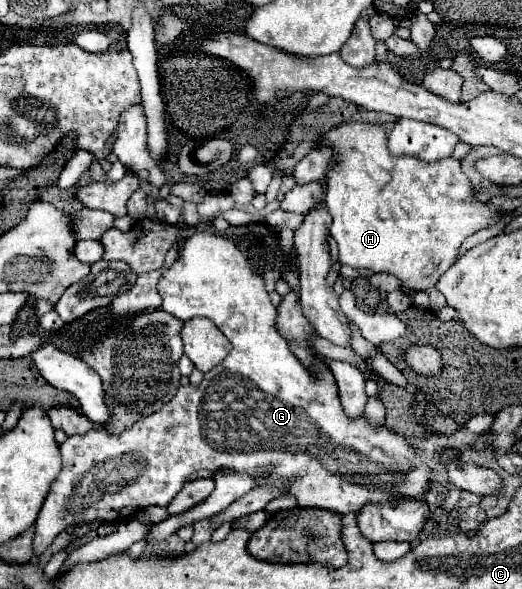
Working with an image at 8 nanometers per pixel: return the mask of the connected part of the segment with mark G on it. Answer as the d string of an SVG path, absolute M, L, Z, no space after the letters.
M196 231L190 237L186 237L186 241L182 245L182 251L178 253L178 259L166 271L166 275L160 279L158 293L162 297L162 309L168 311L174 317L208 317L222 333L228 333L228 341L232 343L232 351L228 353L228 357L220 365L216 365L214 369L210 369L204 375L200 385L190 383L186 387L180 387L176 397L170 403L166 403L160 411L152 413L150 417L140 419L138 423L134 423L130 429L122 431L120 435L110 435L102 427L96 425L88 433L72 435L62 443L62 447L60 447L60 451L62 451L62 473L58 475L58 481L52 483L50 495L46 497L46 501L44 501L44 505L42 505L40 513L38 513L36 525L34 525L36 527L36 535L34 535L34 553L36 555L42 555L52 545L56 535L60 531L64 531L66 527L74 525L74 523L86 523L86 521L88 523L94 523L94 521L120 523L120 521L126 521L128 517L134 517L138 511L142 511L146 507L154 507L154 505L166 507L170 503L170 499L180 491L186 477L190 473L196 473L196 471L216 473L216 471L224 469L224 471L236 471L236 473L254 475L256 487L266 487L266 485L274 485L274 483L286 485L284 495L294 495L300 507L322 507L322 509L332 509L332 511L338 511L338 513L358 511L358 507L364 507L366 503L382 503L382 501L392 501L392 499L424 499L424 495L428 493L428 489L432 485L432 469L420 457L418 449L414 445L410 445L404 435L398 435L398 431L392 431L386 425L370 423L366 419L366 415L360 415L356 419L346 415L346 411L344 411L344 407L340 403L340 397L338 397L338 385L336 385L334 375L330 373L328 365L326 365L326 373L320 373L320 371L314 373L294 355L294 351L290 349L290 341L286 337L282 337L278 327L276 327L278 311L270 303L270 295L264 289L262 275L258 271L254 271L248 257L244 257L244 253L230 239L224 239L224 237L208 233L208 231Z

